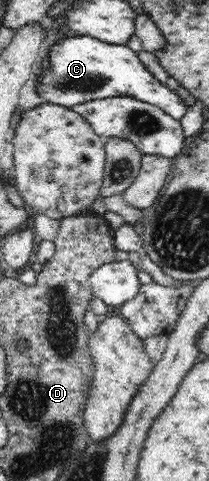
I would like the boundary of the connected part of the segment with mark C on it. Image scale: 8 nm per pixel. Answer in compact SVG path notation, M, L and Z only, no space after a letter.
M77 35L62 38L54 46L48 47L45 56L50 59L50 68L44 68L44 72L39 70L36 92L46 103L71 108L82 101L130 96L158 106L176 120L180 120L188 112L188 106L182 102L182 98L174 94L168 86L158 82L144 68L138 54L126 45L106 44L91 36Z

